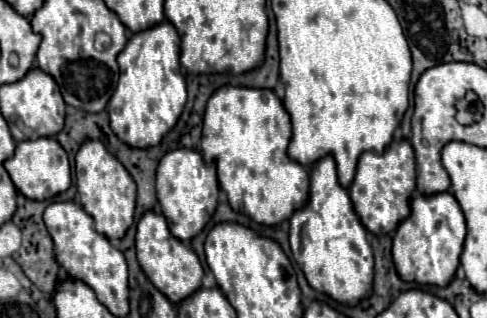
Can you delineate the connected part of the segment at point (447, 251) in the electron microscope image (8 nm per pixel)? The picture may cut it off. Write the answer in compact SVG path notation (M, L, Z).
M451 192L431 196L417 194L411 200L411 216L399 224L393 236L393 262L397 274L405 282L447 286L459 266L465 242L465 216Z

